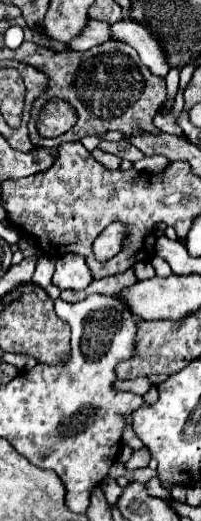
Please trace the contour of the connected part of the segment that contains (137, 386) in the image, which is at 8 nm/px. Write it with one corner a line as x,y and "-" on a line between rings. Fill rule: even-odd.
139,377
139,379
133,379
133,381
117,381
115,383
117,389
121,391
133,391
133,393
139,393
139,395
145,395
149,389
151,389
151,381
147,377

